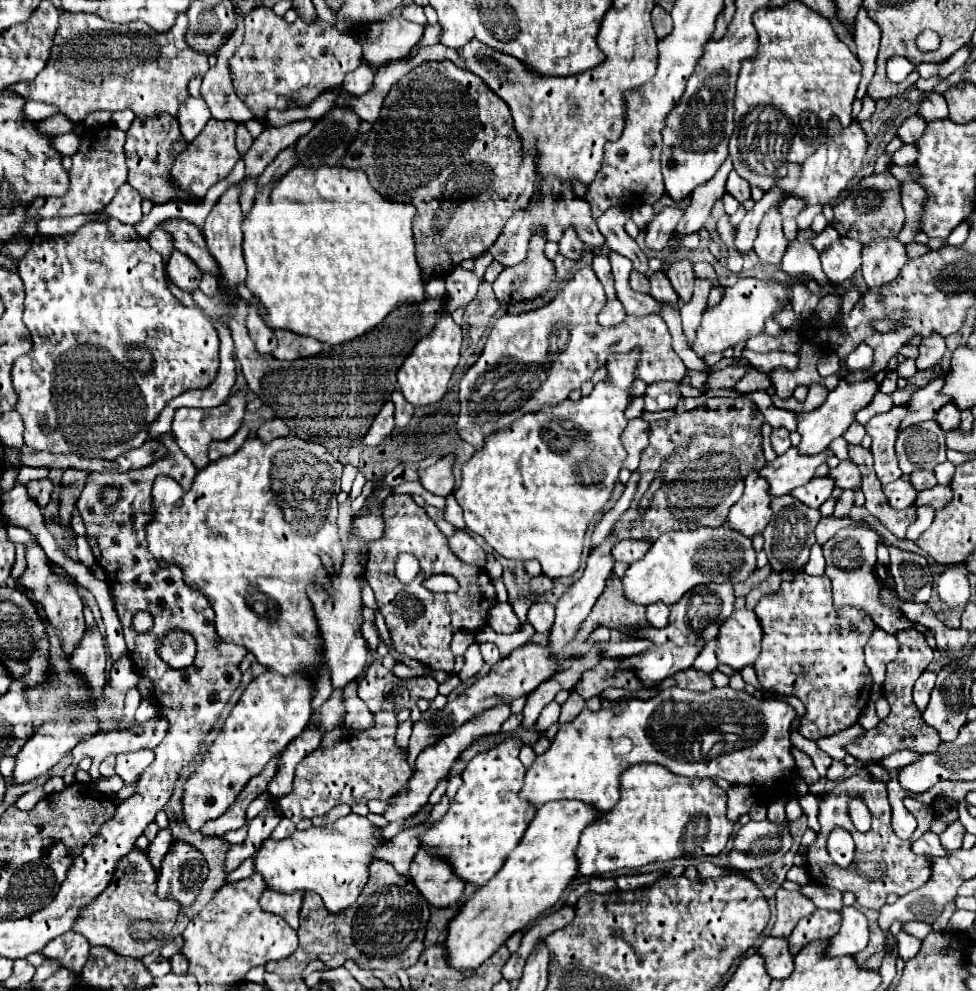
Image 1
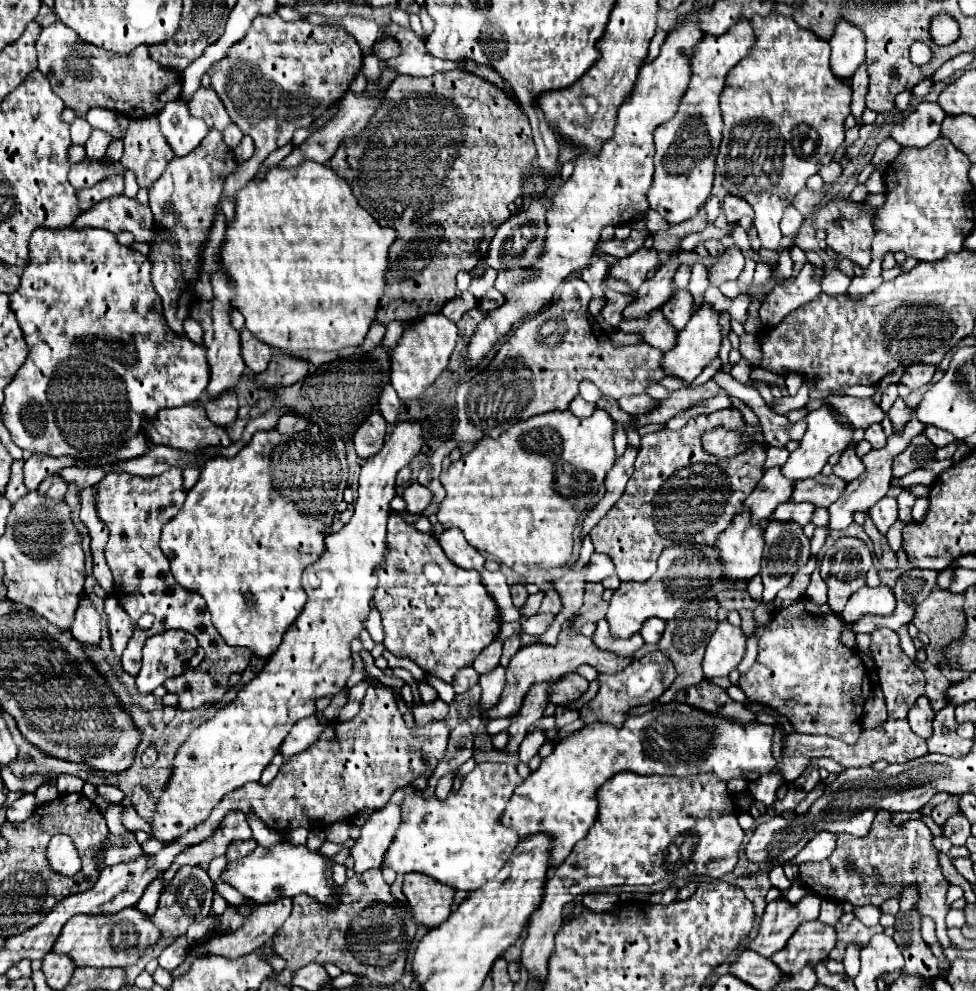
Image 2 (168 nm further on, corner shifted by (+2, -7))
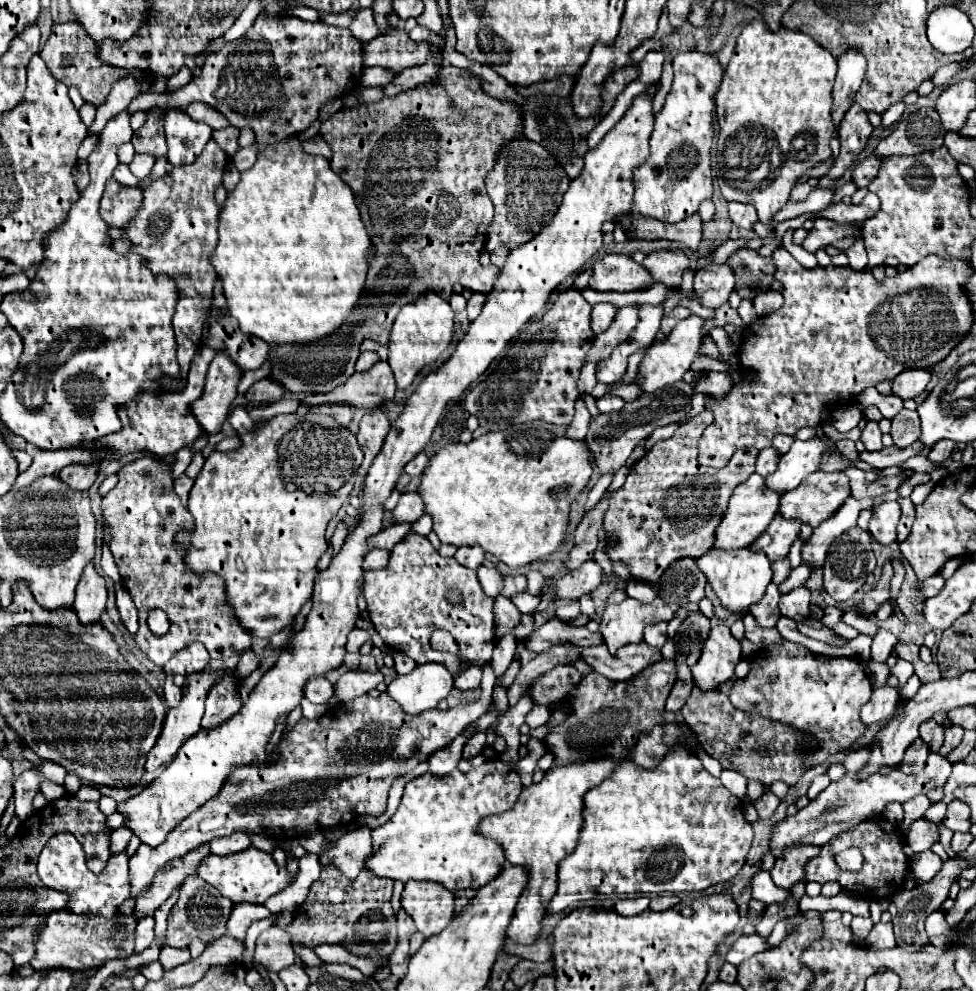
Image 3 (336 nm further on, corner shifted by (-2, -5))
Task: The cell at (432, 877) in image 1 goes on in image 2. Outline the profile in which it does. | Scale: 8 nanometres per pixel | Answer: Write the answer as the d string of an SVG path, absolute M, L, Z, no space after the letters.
M408 873L404 875L404 887L402 887L414 919L418 925L426 925L430 929L438 927L452 911L454 893L452 887L432 879L424 877L422 873Z

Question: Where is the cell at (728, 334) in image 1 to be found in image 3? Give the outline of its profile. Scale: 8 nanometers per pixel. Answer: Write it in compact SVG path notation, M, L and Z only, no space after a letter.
M688 317L684 321L680 321L666 337L664 341L660 343L654 343L646 353L644 353L644 359L640 361L638 365L638 375L634 379L634 383L642 389L642 393L652 393L656 389L662 389L666 385L672 385L676 381L682 381L684 373L690 371L690 365L692 361L698 357L698 349L700 349L700 343L702 343L702 335L700 335L700 329L702 329L702 319L700 317Z

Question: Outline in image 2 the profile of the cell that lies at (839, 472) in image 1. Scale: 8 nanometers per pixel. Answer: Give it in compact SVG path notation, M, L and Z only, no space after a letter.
M818 475L812 479L804 479L804 481L796 481L794 493L790 497L790 501L794 503L814 503L816 507L828 507L832 505L846 489L846 481L840 481L840 477L832 475Z

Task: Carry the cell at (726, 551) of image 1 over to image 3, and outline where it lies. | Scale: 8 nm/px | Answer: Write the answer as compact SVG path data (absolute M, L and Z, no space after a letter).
M660 597L650 605L642 605L636 599L626 599L620 605L608 605L604 609L600 621L600 635L610 655L616 655L620 647L628 643L640 643L646 625L658 621L670 621L676 611L678 607L666 605Z

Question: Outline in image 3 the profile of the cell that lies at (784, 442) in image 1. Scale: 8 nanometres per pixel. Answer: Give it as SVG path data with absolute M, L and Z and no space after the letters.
M772 447L768 449L762 449L758 453L758 459L756 459L756 473L762 475L762 477L768 477L772 471L776 471L776 463L778 463L778 455Z

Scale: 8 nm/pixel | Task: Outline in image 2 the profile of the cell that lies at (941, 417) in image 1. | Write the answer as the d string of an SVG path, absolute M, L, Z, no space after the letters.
M926 427L926 437L936 445L936 447L944 447L944 445L948 445L948 443L952 443L954 441L954 437L952 437L952 433L948 433L948 431L944 431L944 429L936 429L936 427Z

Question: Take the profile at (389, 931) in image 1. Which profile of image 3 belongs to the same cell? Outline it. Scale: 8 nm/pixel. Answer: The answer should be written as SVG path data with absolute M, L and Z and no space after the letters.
M324 867L322 875L310 887L308 899L294 911L294 921L286 927L294 943L302 943L310 949L322 943L344 943L348 951L360 955L372 955L378 959L378 945L392 933L396 937L396 917L390 907L394 881L370 875L366 869L352 881L344 877L336 867Z

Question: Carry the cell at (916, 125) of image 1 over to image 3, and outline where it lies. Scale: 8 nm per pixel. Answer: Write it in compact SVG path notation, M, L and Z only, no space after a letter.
M866 157L862 159L854 169L852 169L852 181L856 183L858 189L866 187L874 177L876 177L876 171L880 169L880 159L874 159L874 157Z

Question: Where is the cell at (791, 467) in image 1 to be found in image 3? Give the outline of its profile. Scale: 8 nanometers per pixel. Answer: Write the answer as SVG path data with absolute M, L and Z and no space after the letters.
M756 473L750 475L744 483L736 487L736 491L732 493L732 499L728 499L724 519L720 521L720 527L716 527L716 543L712 545L712 549L734 551L734 549L742 549L754 543L760 537L760 533L766 531L774 515L778 513L778 501L780 501L780 493L768 489L764 485L764 477Z

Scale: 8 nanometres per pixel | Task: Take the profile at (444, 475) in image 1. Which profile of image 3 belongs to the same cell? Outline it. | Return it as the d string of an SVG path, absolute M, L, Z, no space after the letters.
M416 491L404 493L392 511L392 521L394 523L414 523L422 517L422 513L424 513L424 505L422 505L420 495Z

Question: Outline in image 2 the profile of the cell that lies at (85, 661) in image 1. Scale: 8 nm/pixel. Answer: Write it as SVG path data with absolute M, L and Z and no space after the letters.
M86 593L80 595L80 607L76 611L74 623L72 623L72 635L76 637L76 641L80 641L84 647L88 649L98 649L100 643L100 615L94 609L92 601L88 599Z

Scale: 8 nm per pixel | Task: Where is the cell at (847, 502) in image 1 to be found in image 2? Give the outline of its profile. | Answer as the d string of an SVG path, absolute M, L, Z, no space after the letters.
M828 525L816 529L816 533L814 533L814 537L812 537L812 555L818 555L820 547L826 543L828 535L830 535L830 527L828 527Z

